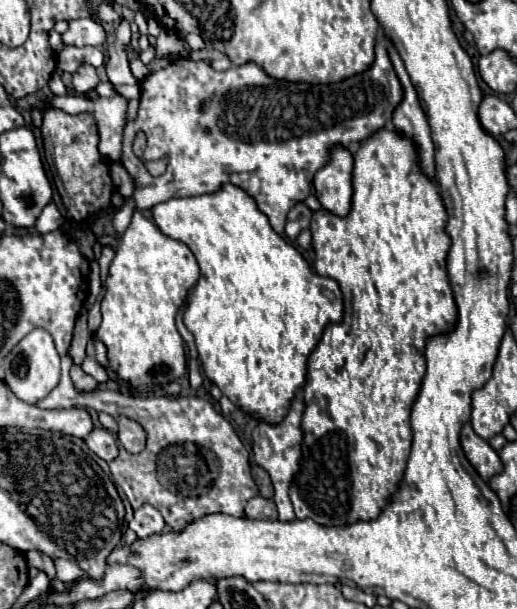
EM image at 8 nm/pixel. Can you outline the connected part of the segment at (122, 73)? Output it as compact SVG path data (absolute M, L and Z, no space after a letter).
M123 19L119 27L115 29L115 41L109 47L109 61L107 61L107 75L113 85L133 85L137 83L135 77L129 71L129 39L131 39L131 27L129 21Z

